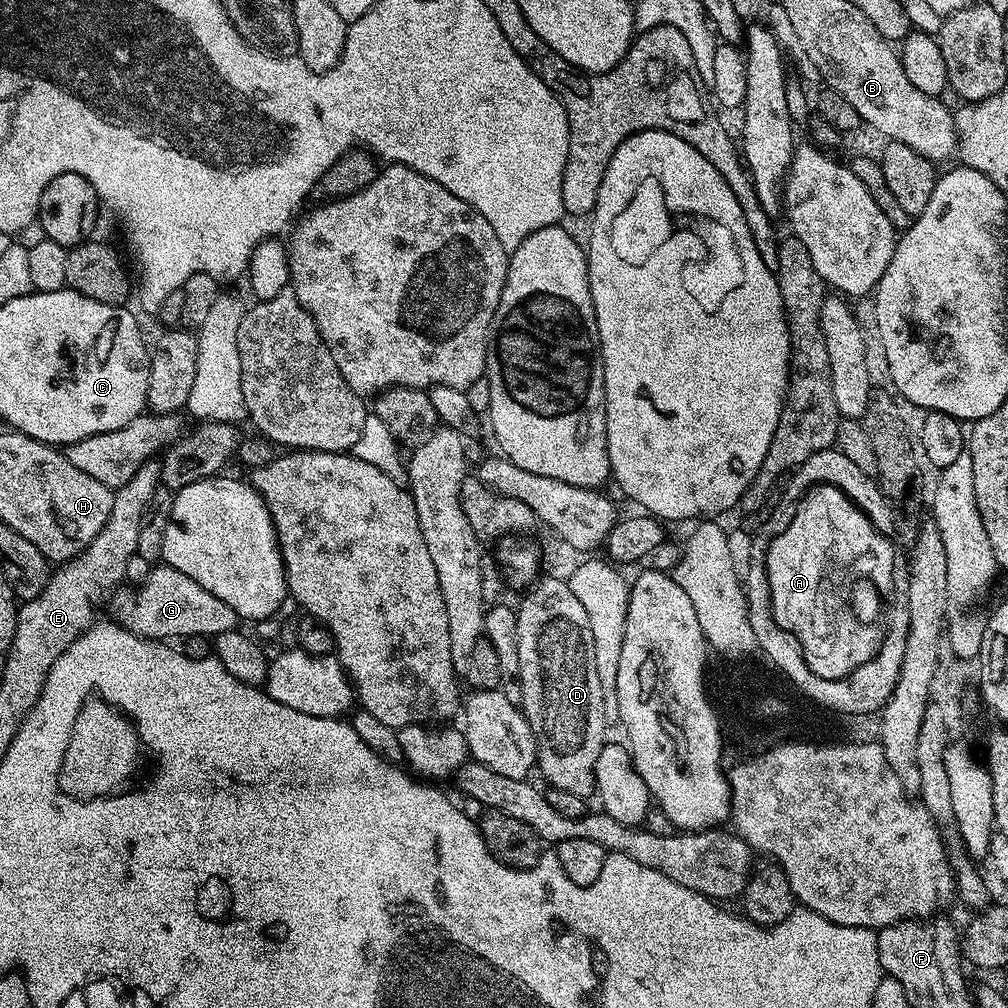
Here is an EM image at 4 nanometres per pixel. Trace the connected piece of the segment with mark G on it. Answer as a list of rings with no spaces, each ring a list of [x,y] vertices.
[[[161,563],[153,567],[148,577],[139,581],[138,586],[124,586],[111,597],[111,619],[123,628],[131,630],[133,636],[147,638],[152,642],[168,642],[171,636],[207,636],[214,638],[237,627],[238,617],[226,602],[214,598],[210,590],[202,590],[194,578],[186,578],[182,570],[174,570]]]

